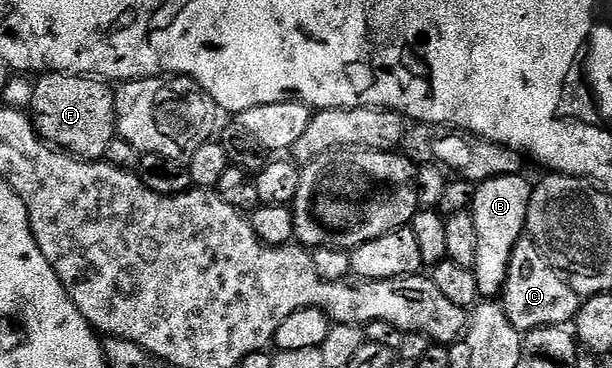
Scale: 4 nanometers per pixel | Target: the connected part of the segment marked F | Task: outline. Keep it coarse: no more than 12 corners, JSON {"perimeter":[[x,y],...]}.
{"perimeter":[[46,72],[30,92],[41,138],[103,161],[118,136],[115,91]]}

